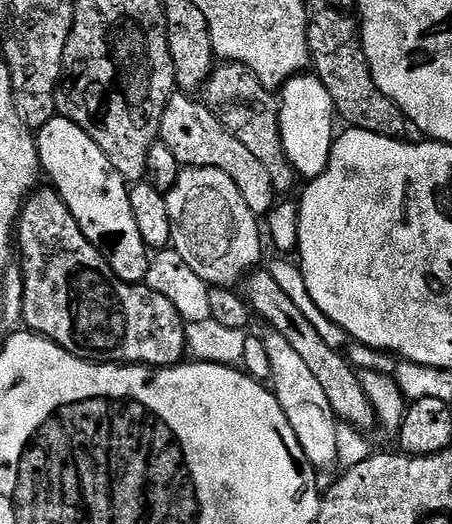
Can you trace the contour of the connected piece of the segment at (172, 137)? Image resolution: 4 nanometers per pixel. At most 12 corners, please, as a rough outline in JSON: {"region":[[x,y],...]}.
{"region":[[166,101],[160,141],[179,167],[232,176],[255,216],[276,205],[264,164],[205,101]]}

